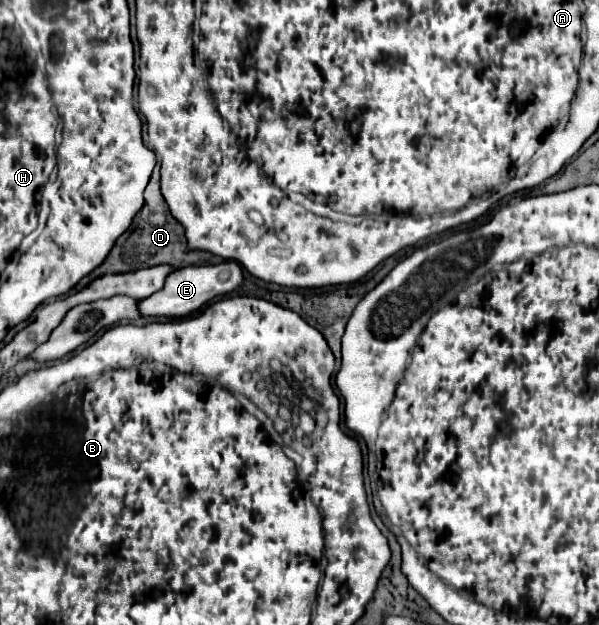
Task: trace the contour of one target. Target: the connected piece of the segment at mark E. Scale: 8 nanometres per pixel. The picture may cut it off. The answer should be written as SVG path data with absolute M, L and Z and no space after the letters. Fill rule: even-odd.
M224 261L220 265L206 265L206 267L182 267L182 269L176 269L166 279L166 285L162 291L140 301L140 311L144 317L148 315L186 317L188 313L198 311L204 303L212 301L214 297L222 297L236 291L242 283L244 283L244 271L236 261Z

